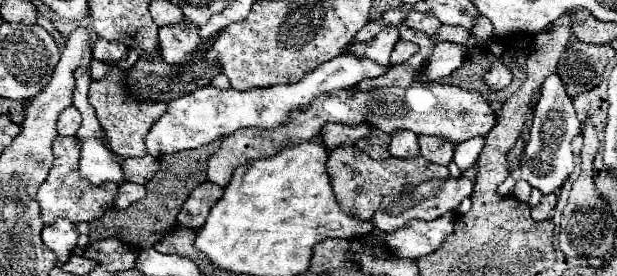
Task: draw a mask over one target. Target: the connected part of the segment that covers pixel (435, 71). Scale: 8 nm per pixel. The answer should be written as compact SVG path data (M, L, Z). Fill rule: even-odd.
M438 42L432 50L428 64L418 72L416 80L430 82L430 80L438 80L442 76L448 76L450 72L460 68L462 60L464 60L464 46L462 44Z

